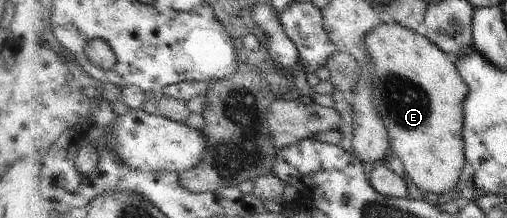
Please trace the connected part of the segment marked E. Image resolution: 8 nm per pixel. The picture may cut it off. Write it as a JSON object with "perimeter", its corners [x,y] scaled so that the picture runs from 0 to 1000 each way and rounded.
{"perimeter":[[[765,83],[755,115],[728,151],[718,211],[726,216],[736,275],[736,408],[744,500],[759,541],[769,628],[777,628],[773,693],[787,716],[805,807],[824,862],[864,890],[893,876],[905,849],[923,748],[917,702],[917,468],[927,440],[925,381],[903,321],[901,261],[872,229],[842,165]]]}

